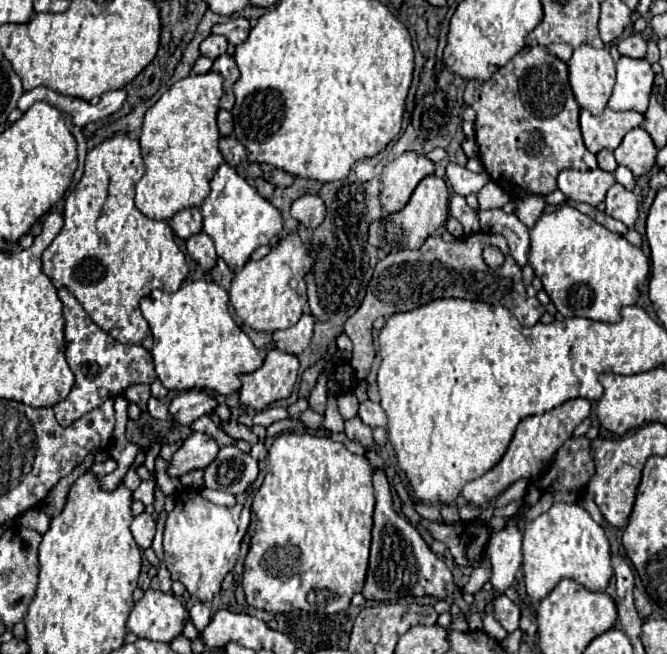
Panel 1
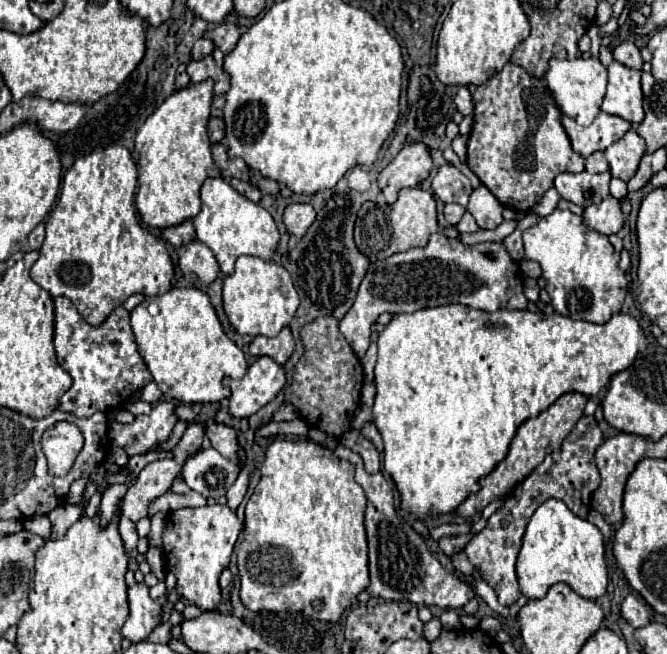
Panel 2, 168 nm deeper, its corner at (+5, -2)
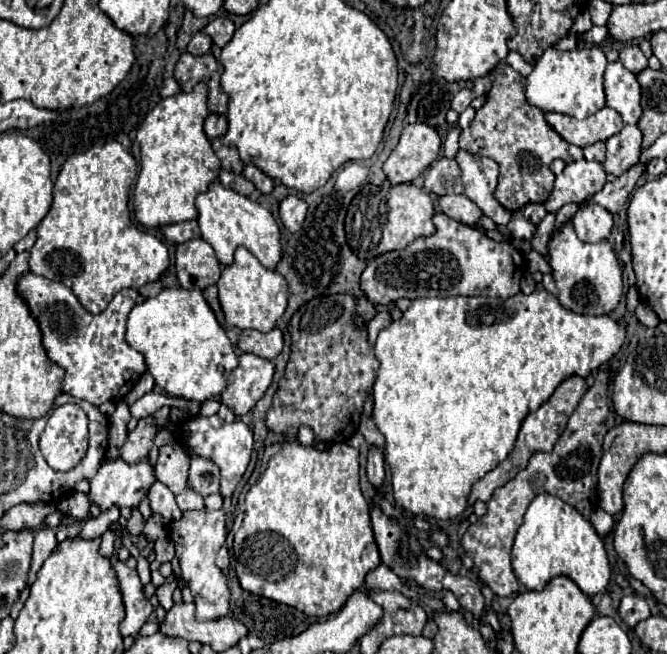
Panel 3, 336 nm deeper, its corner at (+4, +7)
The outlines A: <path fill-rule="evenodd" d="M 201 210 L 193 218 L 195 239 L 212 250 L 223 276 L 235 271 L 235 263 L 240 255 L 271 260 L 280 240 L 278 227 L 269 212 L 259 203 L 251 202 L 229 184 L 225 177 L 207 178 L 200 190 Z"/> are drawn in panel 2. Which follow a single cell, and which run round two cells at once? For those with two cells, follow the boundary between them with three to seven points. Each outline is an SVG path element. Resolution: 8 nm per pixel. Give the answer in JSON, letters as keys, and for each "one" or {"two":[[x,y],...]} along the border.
{"A":"one"}

